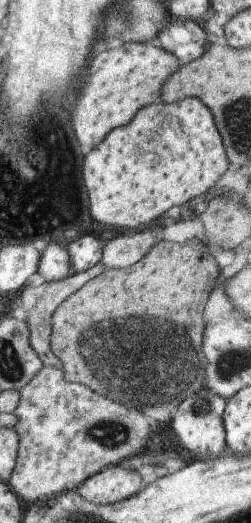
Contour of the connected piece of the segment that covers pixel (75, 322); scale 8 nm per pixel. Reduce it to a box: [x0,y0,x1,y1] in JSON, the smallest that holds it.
[50,240,218,419]

